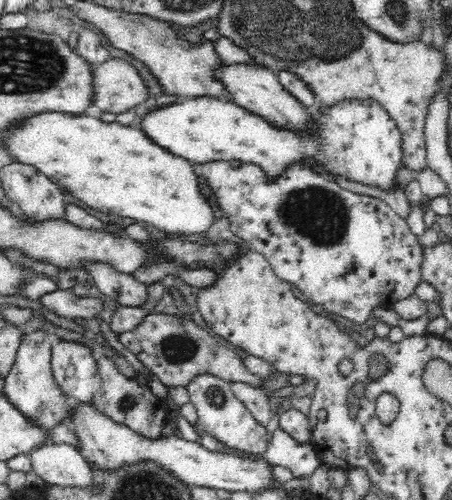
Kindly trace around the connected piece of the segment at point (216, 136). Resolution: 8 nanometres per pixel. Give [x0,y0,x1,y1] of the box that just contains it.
[139,96,405,191]

